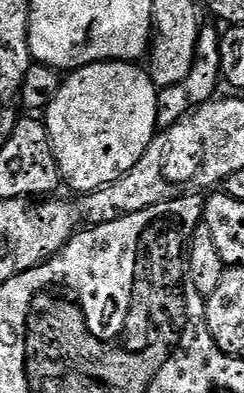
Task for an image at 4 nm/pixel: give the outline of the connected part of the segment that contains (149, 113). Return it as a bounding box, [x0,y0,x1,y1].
[44,59,158,194]

